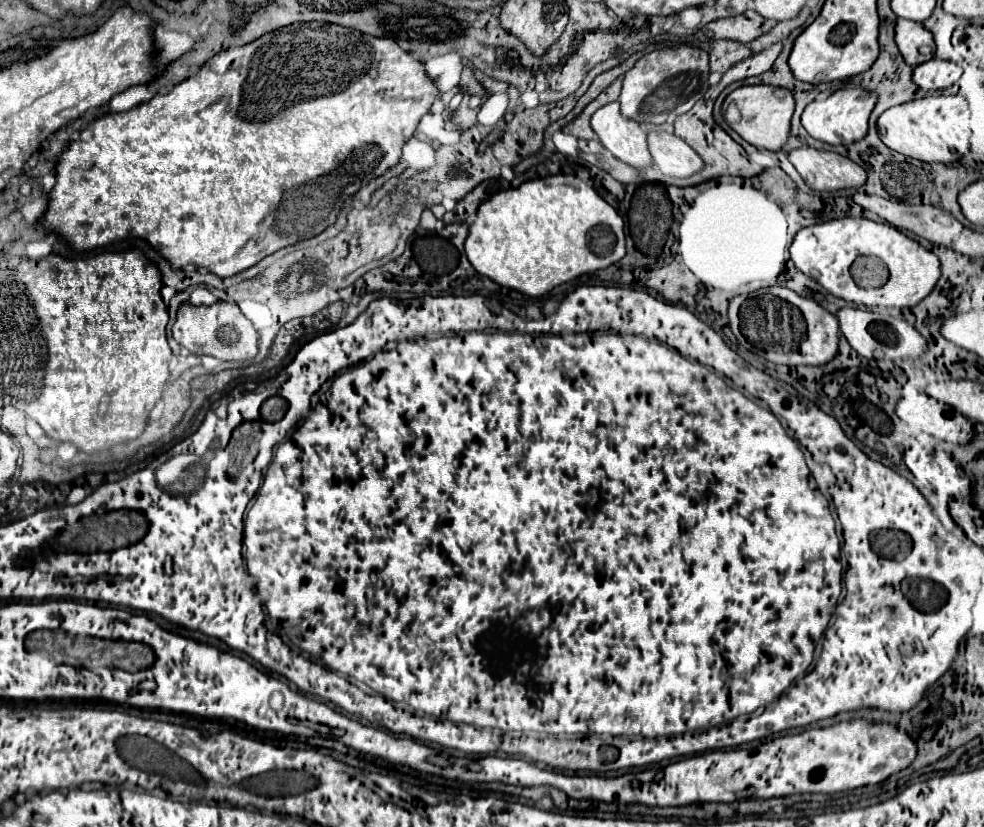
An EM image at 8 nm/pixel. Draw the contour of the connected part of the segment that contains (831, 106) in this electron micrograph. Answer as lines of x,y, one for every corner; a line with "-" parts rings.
841,88
825,100
813,100
801,114
803,128
817,140
827,144
851,144
867,134
867,120
875,106
875,92
863,88

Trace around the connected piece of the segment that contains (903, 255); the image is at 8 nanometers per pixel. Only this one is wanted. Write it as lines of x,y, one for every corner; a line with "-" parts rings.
839,218
839,220
829,220
823,224
801,228
789,246
789,254
793,264
803,274
817,280
827,292
847,302
855,302
863,306
885,306
885,308
915,306
925,296
929,296
929,292
935,288
941,276
939,258
931,250
925,250
919,242
907,238
891,224
877,224
867,218

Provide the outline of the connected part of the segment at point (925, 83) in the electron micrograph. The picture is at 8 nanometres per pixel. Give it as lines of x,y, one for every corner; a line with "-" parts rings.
937,58
923,62
913,70
913,82
921,90
931,90
931,92
945,90
953,86
959,78
961,78
961,68
957,64

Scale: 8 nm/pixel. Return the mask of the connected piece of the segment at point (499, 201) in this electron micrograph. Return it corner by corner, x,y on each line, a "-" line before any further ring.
549,176
525,182
515,190
497,192
483,202
477,210
475,222
469,226
465,252
473,268
499,286
513,288
527,296
543,296
563,282
619,262
625,256
623,218
577,176

